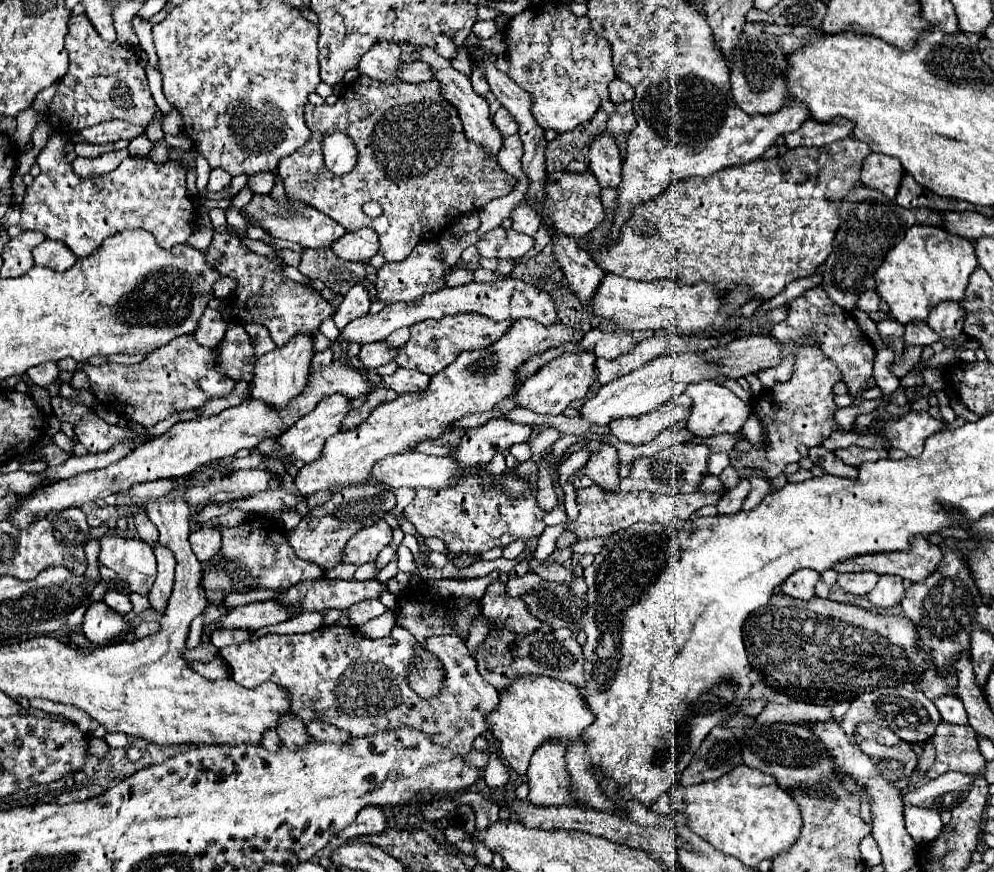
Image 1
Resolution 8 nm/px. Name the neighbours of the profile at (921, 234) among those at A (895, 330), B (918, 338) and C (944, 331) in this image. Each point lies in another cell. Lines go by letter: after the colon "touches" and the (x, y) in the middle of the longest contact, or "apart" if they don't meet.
A: touches (899, 321)
B: touches (915, 321)
C: touches (938, 304)

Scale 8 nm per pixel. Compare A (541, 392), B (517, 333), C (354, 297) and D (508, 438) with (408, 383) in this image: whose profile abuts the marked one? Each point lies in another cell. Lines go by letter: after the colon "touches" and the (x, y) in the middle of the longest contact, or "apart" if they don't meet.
A: apart
B: touches (417, 391)
C: apart
D: apart

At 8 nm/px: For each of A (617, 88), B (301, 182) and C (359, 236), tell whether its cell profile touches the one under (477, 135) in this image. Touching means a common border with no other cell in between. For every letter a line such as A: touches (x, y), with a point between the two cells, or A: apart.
A: apart
B: touches (461, 121)
C: apart

